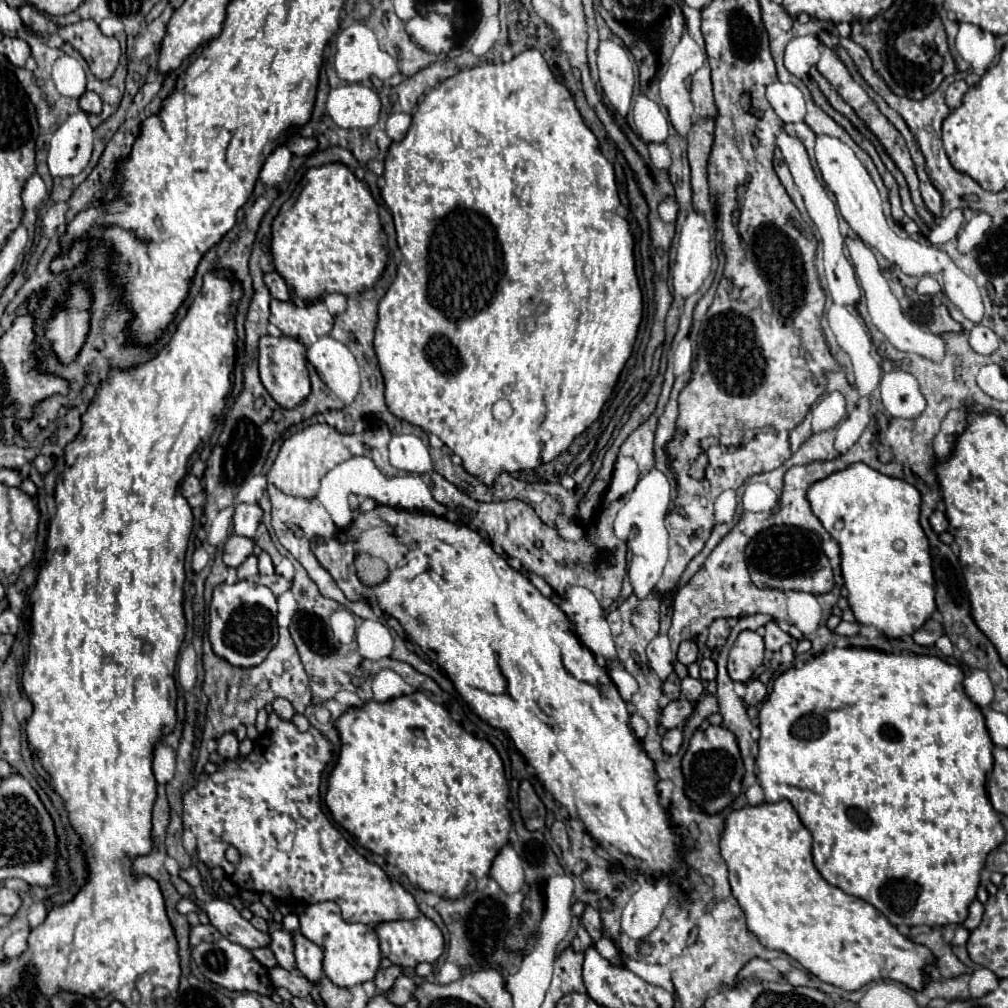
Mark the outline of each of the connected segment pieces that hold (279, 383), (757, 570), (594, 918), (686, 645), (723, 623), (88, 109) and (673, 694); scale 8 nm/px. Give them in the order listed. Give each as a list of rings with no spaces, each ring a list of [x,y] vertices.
[[[261,337],[259,341],[259,375],[261,383],[267,389],[267,393],[281,405],[283,409],[293,409],[311,391],[309,385],[309,373],[307,373],[307,359],[305,359],[305,347],[293,339],[293,337]]]
[[[777,525],[761,531],[747,545],[747,569],[753,583],[761,589],[781,591],[805,591],[805,593],[827,593],[833,589],[833,571],[829,559],[821,549],[821,539],[805,529]]]
[[[585,905],[585,911],[581,915],[581,925],[587,929],[587,933],[591,935],[593,941],[601,939],[601,919],[599,919],[599,911],[591,905]]]
[[[683,641],[679,645],[679,651],[677,651],[677,659],[683,663],[683,665],[691,665],[695,663],[699,657],[699,649],[695,645],[695,641]]]
[[[717,619],[717,621],[713,621],[711,627],[709,627],[707,645],[709,645],[711,649],[721,649],[721,647],[725,645],[727,637],[729,637],[729,623],[727,623],[727,619]]]
[[[87,91],[87,93],[79,99],[79,107],[81,107],[85,113],[99,115],[99,113],[101,113],[101,99],[99,99],[99,95],[97,95],[97,93]]]
[[[671,673],[671,675],[665,679],[665,683],[663,683],[663,693],[665,693],[671,701],[679,699],[679,695],[681,695],[681,691],[679,691],[679,677],[677,677],[675,673]]]

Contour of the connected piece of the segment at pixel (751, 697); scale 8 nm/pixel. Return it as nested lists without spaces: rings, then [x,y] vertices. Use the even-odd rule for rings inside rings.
[[[753,679],[753,681],[747,683],[747,695],[745,695],[743,701],[745,701],[747,707],[751,707],[751,705],[759,705],[759,703],[763,703],[765,695],[767,695],[767,687],[765,687],[761,681]]]

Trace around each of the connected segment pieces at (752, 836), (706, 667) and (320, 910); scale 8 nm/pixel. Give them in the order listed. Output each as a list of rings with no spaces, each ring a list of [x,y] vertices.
[[[789,801],[761,803],[731,811],[725,817],[721,833],[721,857],[729,867],[729,883],[745,911],[747,925],[765,947],[791,955],[815,977],[845,991],[857,991],[865,983],[879,979],[891,979],[917,991],[923,989],[923,967],[933,963],[931,951],[903,937],[873,905],[859,897],[847,895],[819,875],[811,857],[811,833],[803,827]]]
[[[701,659],[701,679],[713,681],[717,677],[717,667],[713,659]]]
[[[323,901],[317,905],[309,905],[301,915],[301,933],[319,945],[325,953],[323,971],[331,979],[333,985],[351,989],[355,985],[363,985],[365,981],[373,981],[381,963],[381,949],[377,941],[377,933],[369,925],[351,925],[343,921],[341,909],[335,901]]]

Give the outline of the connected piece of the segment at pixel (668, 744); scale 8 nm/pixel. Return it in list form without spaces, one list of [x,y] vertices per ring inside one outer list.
[[[669,729],[665,735],[663,735],[663,751],[667,753],[667,755],[675,755],[677,751],[679,751],[679,747],[681,747],[681,743],[683,743],[683,733],[681,733],[681,729]]]

